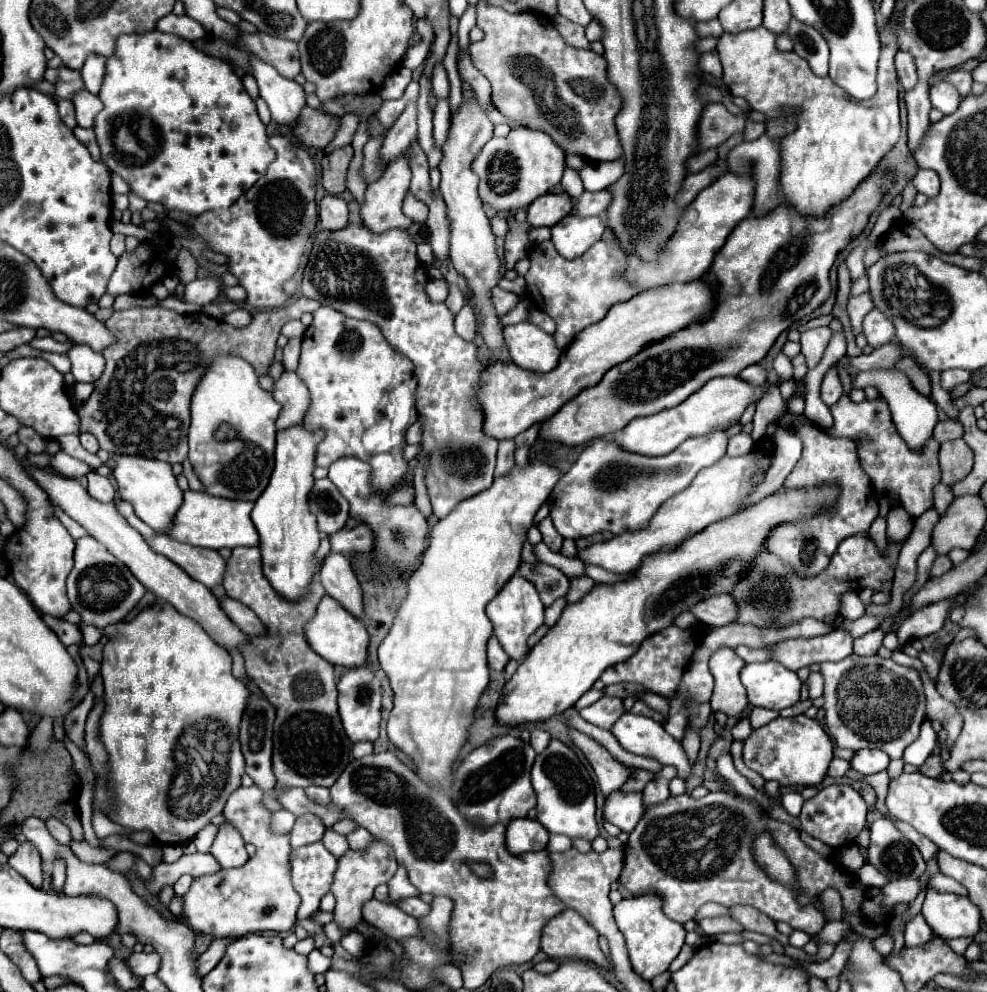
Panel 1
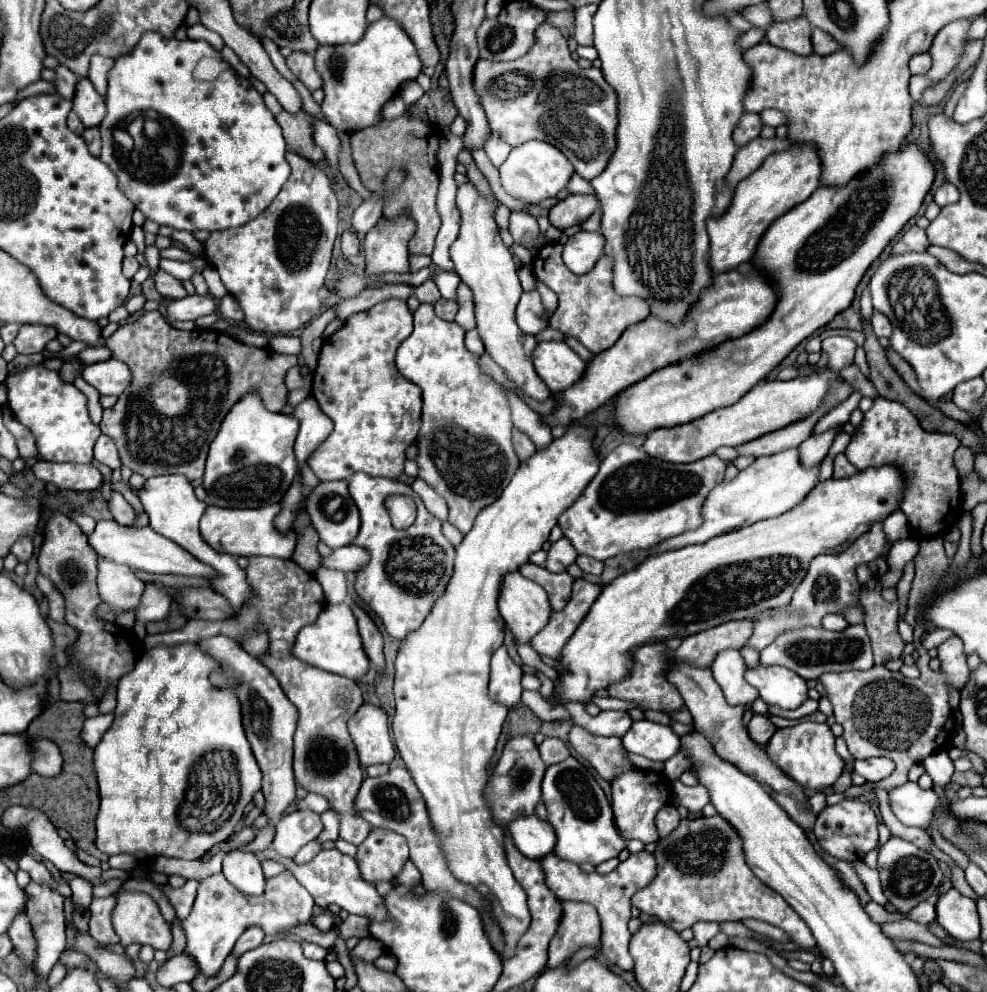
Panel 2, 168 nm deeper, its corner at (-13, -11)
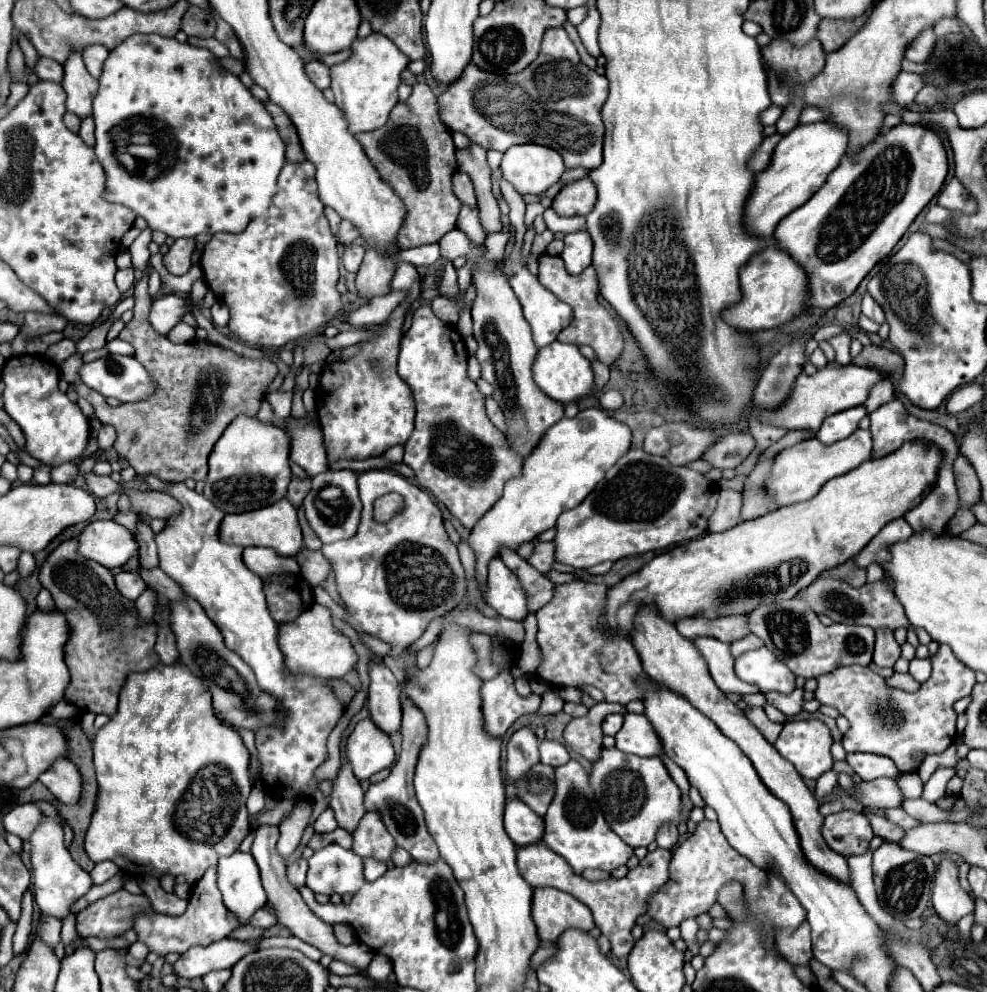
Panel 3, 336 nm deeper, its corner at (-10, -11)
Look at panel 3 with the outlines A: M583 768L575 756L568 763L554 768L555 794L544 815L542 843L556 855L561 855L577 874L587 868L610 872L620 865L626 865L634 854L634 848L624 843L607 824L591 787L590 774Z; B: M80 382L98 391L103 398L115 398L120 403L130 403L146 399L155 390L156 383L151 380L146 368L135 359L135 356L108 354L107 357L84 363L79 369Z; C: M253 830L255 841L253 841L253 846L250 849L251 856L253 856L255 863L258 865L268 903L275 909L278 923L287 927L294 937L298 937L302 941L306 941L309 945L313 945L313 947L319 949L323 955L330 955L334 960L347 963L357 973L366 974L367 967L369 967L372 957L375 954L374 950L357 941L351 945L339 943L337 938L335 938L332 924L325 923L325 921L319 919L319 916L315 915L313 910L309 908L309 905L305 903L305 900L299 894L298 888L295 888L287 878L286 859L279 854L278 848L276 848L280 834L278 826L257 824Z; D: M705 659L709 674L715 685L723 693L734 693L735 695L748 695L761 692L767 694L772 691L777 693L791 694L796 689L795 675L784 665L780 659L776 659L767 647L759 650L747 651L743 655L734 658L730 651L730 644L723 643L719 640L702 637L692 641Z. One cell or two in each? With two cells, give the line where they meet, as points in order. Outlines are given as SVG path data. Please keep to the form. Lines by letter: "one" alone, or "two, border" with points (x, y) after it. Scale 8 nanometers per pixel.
A: one
B: one
C: one
D: two, border (735, 658), (733, 663), (734, 672), (743, 680), (754, 684), (760, 691)

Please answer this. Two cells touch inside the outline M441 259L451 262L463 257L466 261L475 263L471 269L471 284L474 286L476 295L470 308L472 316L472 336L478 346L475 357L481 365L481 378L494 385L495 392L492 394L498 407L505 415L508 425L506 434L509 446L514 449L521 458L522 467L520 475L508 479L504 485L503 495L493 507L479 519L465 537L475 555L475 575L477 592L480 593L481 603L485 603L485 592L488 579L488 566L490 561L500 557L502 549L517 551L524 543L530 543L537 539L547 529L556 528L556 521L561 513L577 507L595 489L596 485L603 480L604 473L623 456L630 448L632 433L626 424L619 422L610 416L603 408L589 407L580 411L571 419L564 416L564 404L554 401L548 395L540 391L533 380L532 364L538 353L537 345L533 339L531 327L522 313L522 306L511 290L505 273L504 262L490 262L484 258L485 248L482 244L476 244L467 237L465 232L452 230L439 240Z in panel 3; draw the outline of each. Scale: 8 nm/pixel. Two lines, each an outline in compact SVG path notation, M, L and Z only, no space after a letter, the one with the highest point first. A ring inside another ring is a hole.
M458 229L447 232L438 244L441 248L441 259L453 262L463 257L467 262L475 263L471 269L471 284L476 295L470 308L472 336L478 346L474 356L481 365L481 378L495 387L492 396L505 415L509 446L524 458L537 445L549 427L555 425L564 416L564 404L544 395L533 380L532 364L538 348L531 327L528 326L522 313L522 306L503 272L504 262L486 261L483 245L473 243L465 232Z
M589 407L571 419L563 416L545 432L537 445L524 457L520 475L508 479L503 495L479 519L465 537L475 555L477 592L485 603L490 561L500 557L502 549L517 551L524 543L537 539L547 529L556 528L561 513L577 507L603 480L604 473L630 448L632 433L626 424L610 416L603 408Z

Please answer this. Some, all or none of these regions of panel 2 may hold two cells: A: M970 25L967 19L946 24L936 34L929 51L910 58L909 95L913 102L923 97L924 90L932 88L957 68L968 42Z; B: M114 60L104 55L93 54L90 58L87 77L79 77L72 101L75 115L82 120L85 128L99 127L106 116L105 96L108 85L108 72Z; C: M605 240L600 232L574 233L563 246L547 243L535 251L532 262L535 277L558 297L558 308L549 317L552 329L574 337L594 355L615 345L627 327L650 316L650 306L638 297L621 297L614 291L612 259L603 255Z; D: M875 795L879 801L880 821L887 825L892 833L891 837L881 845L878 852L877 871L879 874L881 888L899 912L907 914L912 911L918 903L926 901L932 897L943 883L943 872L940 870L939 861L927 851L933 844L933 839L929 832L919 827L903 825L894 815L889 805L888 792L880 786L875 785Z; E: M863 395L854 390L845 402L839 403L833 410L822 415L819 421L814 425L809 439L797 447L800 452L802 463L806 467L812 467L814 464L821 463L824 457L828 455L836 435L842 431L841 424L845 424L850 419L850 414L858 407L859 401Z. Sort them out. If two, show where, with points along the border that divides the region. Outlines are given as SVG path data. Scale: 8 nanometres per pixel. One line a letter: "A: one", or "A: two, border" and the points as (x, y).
A: two, border (929, 51), (932, 60), (931, 66), (924, 74), (911, 76)
B: two, border (86, 78), (94, 87), (104, 96)
C: two, border (563, 246), (561, 254), (563, 262), (575, 273), (582, 274), (588, 271), (603, 256)
D: two, border (892, 836), (899, 836), (926, 850)
E: two, border (840, 425), (837, 424), (824, 432), (811, 435)

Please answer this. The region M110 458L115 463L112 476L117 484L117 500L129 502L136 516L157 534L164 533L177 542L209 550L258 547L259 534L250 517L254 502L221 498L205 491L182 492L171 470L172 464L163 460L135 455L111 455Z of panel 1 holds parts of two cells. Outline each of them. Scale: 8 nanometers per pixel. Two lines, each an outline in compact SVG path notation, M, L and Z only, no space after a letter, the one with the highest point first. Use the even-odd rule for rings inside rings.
M111 455L110 458L115 463L112 476L117 484L117 500L129 502L136 516L157 534L166 532L183 503L184 493L177 486L176 475L171 470L172 464L135 455Z
M187 489L183 493L183 503L173 517L173 523L164 534L177 542L209 550L258 547L259 534L250 517L253 508L254 502L231 500L231 498L209 495L205 491L196 492Z

